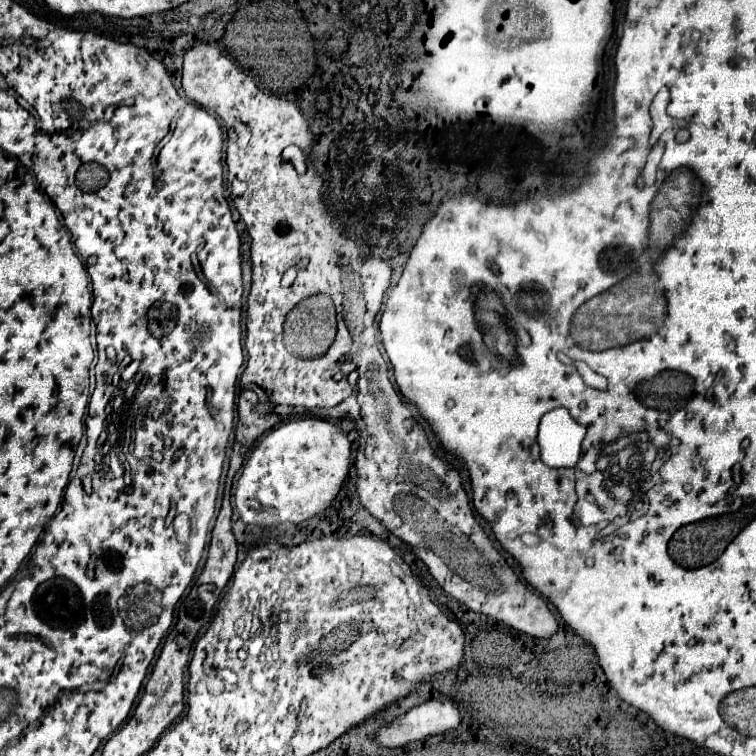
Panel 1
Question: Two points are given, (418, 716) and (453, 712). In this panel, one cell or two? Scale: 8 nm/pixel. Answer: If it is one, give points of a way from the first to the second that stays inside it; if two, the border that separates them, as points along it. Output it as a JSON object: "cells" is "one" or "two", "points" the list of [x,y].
{"cells":"one","points":[[435,719]]}

